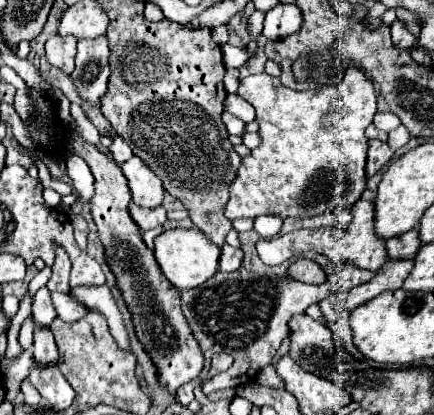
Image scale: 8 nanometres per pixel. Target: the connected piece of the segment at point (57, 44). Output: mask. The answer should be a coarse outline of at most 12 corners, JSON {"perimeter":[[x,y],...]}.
{"perimeter":[[53,35],[45,57],[63,73],[73,73],[75,37]]}

